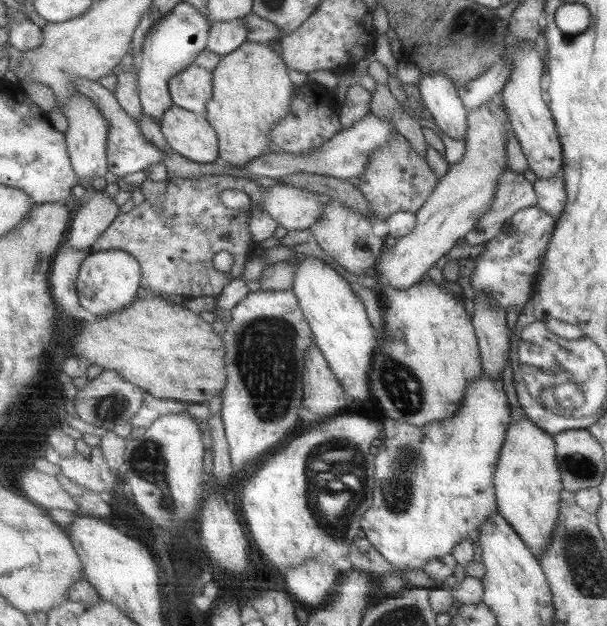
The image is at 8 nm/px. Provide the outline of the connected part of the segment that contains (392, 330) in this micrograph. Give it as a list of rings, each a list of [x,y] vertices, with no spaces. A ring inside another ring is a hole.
[[[421,280],[422,286],[413,286],[404,292],[393,291],[392,289],[382,288],[382,296],[385,297],[386,307],[384,308],[384,332],[383,339],[379,342],[379,350],[375,352],[373,356],[372,371],[370,372],[370,383],[372,386],[372,394],[375,400],[381,404],[381,408],[385,410],[385,414],[392,418],[393,420],[398,420],[399,422],[407,422],[409,424],[414,424],[415,426],[425,426],[430,422],[435,420],[449,420],[462,405],[463,399],[465,398],[468,386],[482,375],[484,370],[482,369],[482,360],[480,356],[480,348],[478,346],[478,338],[476,337],[475,327],[471,322],[467,311],[465,311],[463,296],[457,296],[452,294],[450,290],[443,290],[442,285],[434,284],[432,280],[425,281]]]

